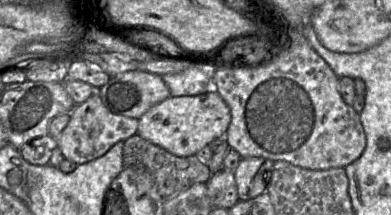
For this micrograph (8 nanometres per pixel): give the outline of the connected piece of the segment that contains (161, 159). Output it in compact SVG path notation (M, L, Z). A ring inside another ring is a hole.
M138 134L124 141L123 165L124 167L145 169L149 172L154 180L157 192L163 199L174 196L195 183L206 183L213 173L208 163L202 162L196 155L176 156Z

